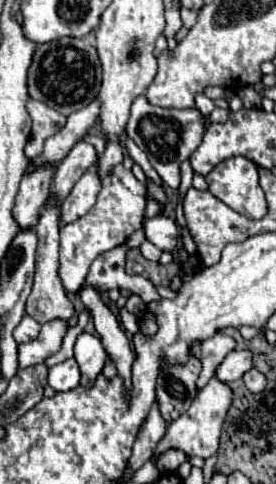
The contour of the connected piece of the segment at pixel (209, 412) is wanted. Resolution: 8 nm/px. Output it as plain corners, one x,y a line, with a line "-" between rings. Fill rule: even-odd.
211,377
209,383
199,391
199,395
193,401
193,405
189,407
189,411
183,413
183,417
169,423
165,437
159,441
159,445
155,449
155,457
163,455
167,449
179,449
187,457
201,457
201,459
207,459
207,457
215,455
217,447
219,447
221,425
223,425
225,415
231,407
231,397
233,397
231,389
223,381

